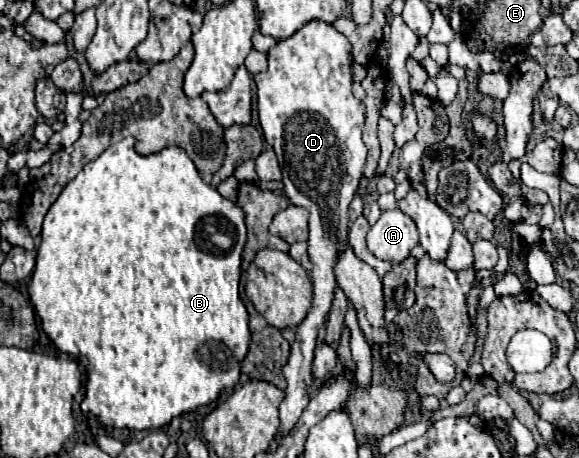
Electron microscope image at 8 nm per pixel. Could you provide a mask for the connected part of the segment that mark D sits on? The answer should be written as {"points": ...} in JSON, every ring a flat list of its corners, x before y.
{"points":[[314,19,298,29,292,37,282,39,268,51,268,69,264,73,254,75,258,87,258,115,260,125,266,139,274,139,274,151,278,155,278,163,282,169,282,181,286,197,294,205,302,205,310,211,310,237,308,237,308,253,310,261,314,263,312,277,314,277,314,301,312,309,308,311,306,319,298,325,296,341,292,345,290,359,284,367,286,377,286,397,280,403,280,427,276,431,276,441,280,441,288,431,296,425,302,411,306,409,310,397,308,389,314,383,312,377,312,359,316,347,316,333,318,327,324,325,326,315,332,305,334,297,334,259,344,249,348,239,348,205,360,185,360,177,366,163,366,147,362,143,362,129,364,129,364,103,352,95,352,55,348,39,338,33,330,23]]}

